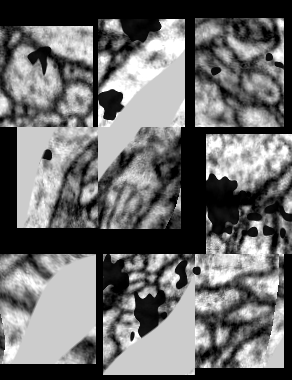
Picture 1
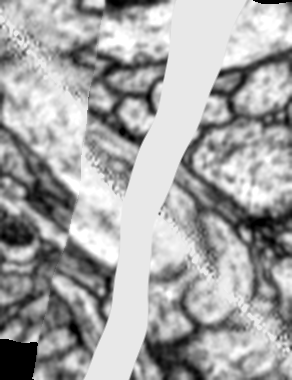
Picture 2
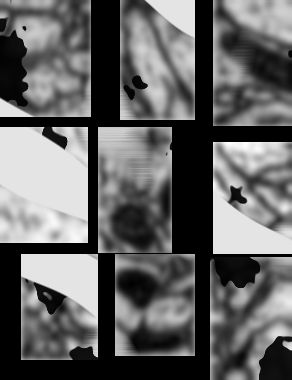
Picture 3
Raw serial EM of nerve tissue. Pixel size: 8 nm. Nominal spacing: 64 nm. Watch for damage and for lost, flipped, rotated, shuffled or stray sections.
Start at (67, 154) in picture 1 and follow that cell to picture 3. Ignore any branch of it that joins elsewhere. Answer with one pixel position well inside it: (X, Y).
(40, 236)

